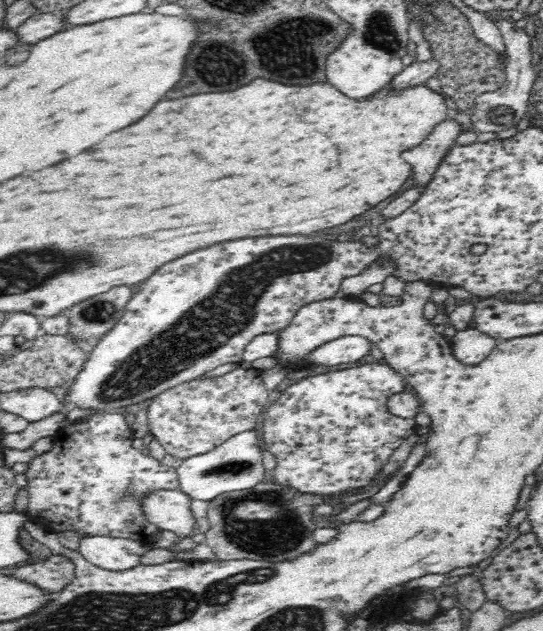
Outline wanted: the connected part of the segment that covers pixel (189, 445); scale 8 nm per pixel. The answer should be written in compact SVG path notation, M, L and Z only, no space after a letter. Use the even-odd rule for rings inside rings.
M240 365L221 376L197 377L158 394L147 408L150 433L160 441L166 454L187 459L226 442L247 428L254 428L266 409L268 390L248 376L254 369ZM254 394L262 398L254 400Z

